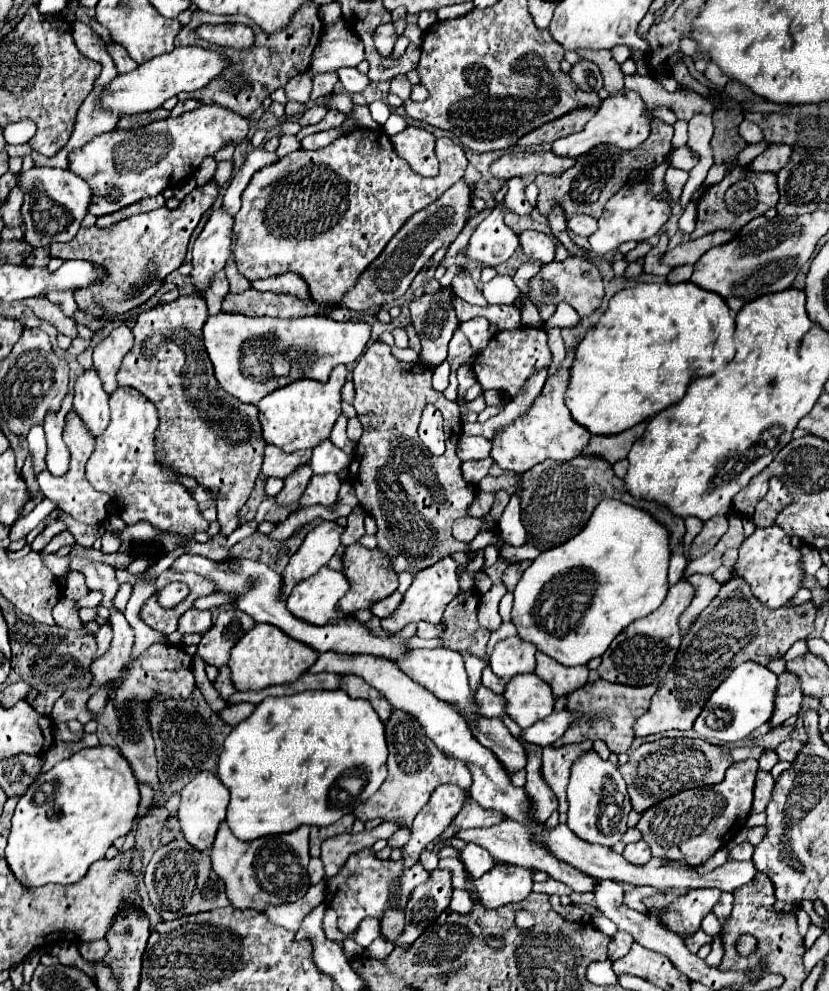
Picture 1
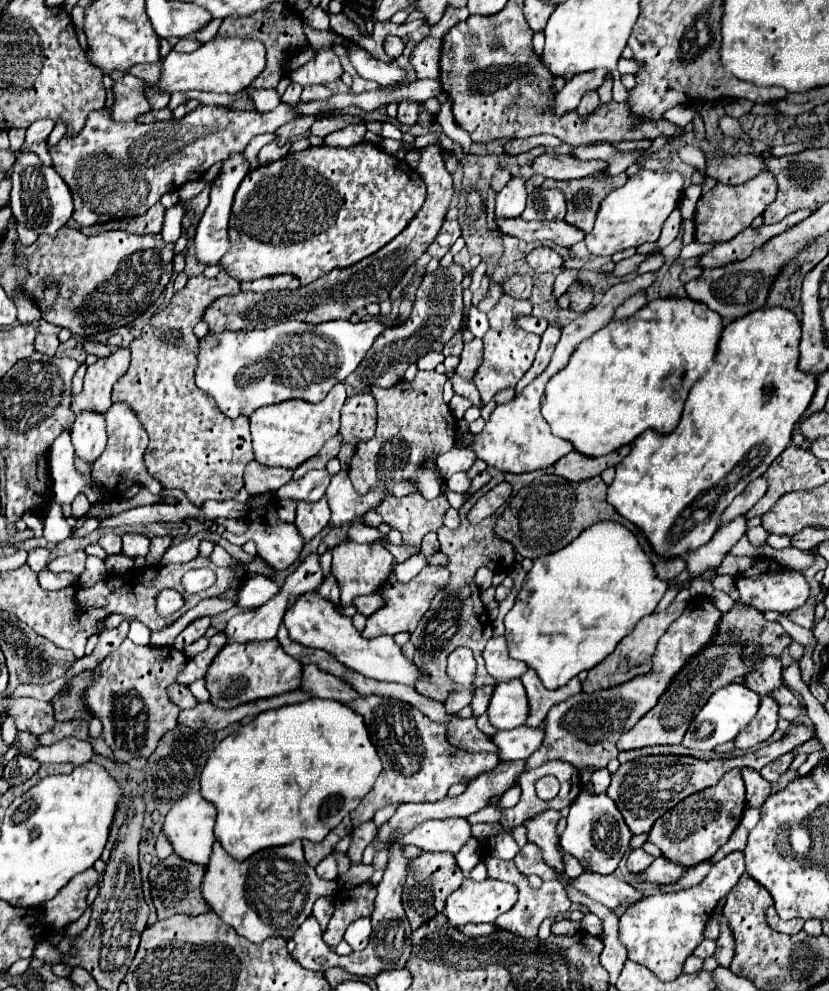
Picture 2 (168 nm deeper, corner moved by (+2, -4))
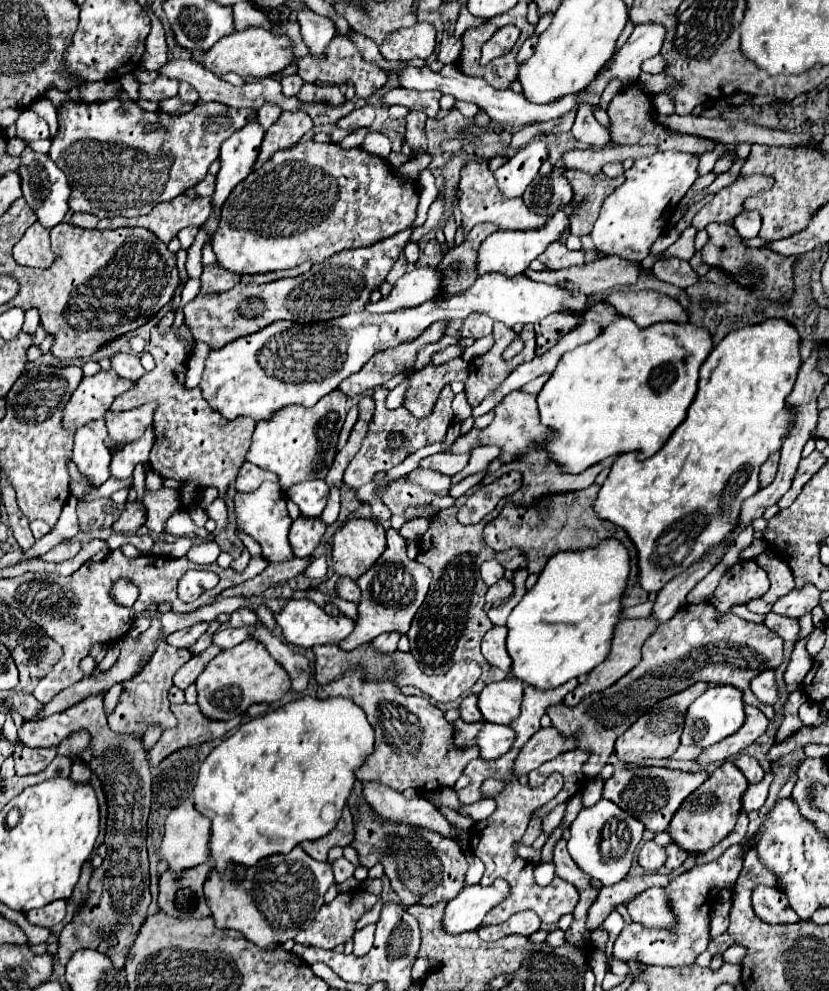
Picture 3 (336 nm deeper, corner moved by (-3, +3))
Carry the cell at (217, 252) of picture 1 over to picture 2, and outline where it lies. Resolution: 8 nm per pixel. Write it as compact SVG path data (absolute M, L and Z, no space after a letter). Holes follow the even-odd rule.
M231 153L223 165L219 175L215 177L215 181L211 183L211 201L205 209L205 215L197 227L197 235L195 235L195 249L197 249L197 261L203 265L217 265L219 257L223 257L223 253L227 253L229 247L229 237L227 237L227 223L229 223L229 213L231 213L231 205L233 205L233 195L239 187L239 183L245 179L245 175L249 173L249 161L245 159L243 153Z

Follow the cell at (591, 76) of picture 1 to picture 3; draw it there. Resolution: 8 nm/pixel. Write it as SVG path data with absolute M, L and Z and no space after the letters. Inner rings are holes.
M580 104L576 112L576 122L572 126L572 134L590 146L604 146L610 140L610 134L606 128L598 124L594 118L594 104Z

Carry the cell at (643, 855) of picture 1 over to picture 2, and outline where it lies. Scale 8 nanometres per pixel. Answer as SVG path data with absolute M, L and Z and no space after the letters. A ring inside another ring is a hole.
M633 849L627 857L627 865L629 865L631 873L643 873L653 861L655 861L655 857L645 853L643 849Z

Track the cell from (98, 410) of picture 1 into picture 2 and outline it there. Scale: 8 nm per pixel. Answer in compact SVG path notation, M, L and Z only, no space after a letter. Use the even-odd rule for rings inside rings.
M79 413L71 429L75 457L85 463L95 463L107 445L105 417L99 413Z

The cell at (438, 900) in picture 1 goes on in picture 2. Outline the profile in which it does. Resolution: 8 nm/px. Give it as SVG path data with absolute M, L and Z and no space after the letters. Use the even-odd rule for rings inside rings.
M421 853L419 857L409 861L409 875L403 887L403 909L407 913L407 919L411 923L413 929L417 929L419 925L423 925L423 921L429 921L431 917L435 917L435 913L445 909L445 901L447 897L459 889L459 885L463 883L463 873L455 863L453 853Z

